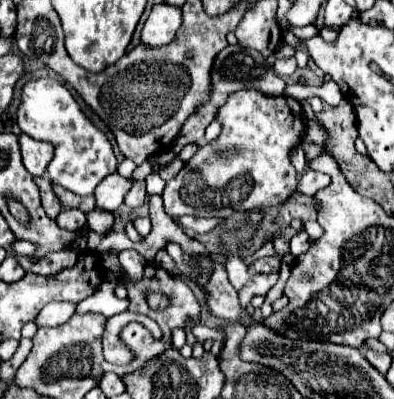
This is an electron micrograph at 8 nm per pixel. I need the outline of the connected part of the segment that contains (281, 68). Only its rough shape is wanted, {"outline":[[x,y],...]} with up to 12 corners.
{"outline":[[295,57],[277,59],[275,71],[289,77],[297,71]]}

